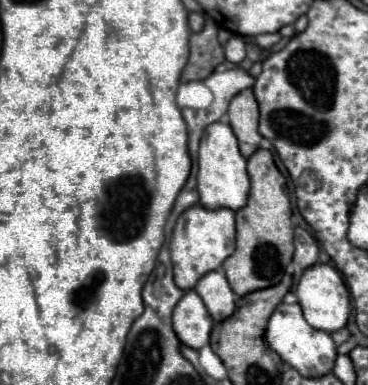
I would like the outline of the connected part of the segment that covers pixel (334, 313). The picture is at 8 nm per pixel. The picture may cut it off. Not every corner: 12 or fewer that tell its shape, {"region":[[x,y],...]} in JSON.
{"region":[[309,267],[297,285],[311,327],[347,325],[351,299],[335,267]]}

